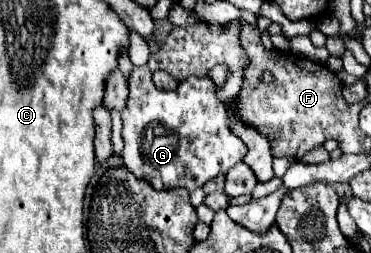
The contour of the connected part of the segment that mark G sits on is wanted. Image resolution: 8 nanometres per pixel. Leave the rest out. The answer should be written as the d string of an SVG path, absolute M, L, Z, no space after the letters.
M135 66L129 76L129 98L125 110L121 112L121 118L125 142L125 148L121 152L123 164L129 172L147 180L155 190L201 188L207 180L213 180L217 174L227 174L227 170L241 162L247 152L243 140L233 136L227 128L225 108L219 104L219 100L215 100L215 86L209 78L189 76L179 84L177 90L165 92L155 88L155 84L151 82L151 70L147 66Z

